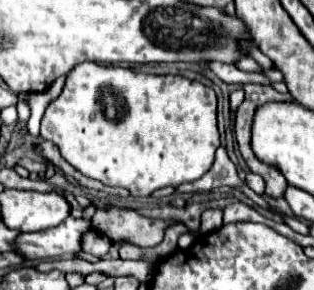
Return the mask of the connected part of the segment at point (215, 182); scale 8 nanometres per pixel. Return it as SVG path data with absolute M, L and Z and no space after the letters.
M220 146L215 153L213 167L205 177L199 181L184 183L176 187L175 192L178 194L193 193L193 191L212 191L215 189L239 187L243 193L258 206L270 209L269 204L260 196L252 191L246 183L243 183L237 175L237 169L231 167L231 159L227 155L225 147Z

